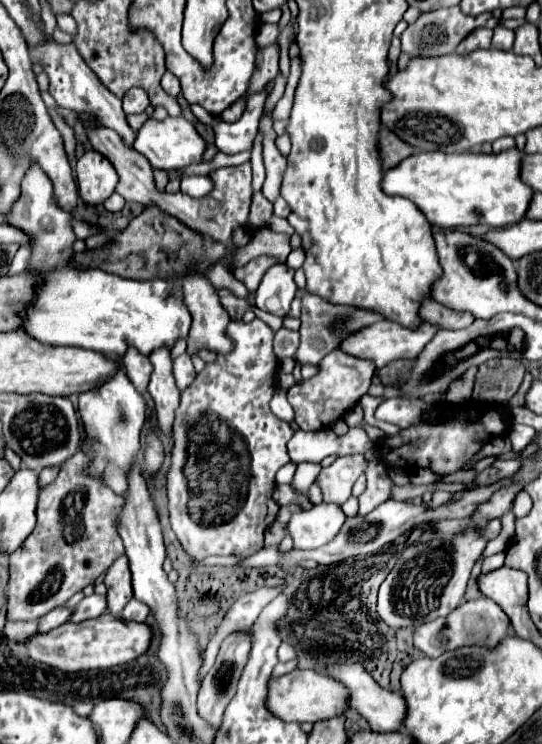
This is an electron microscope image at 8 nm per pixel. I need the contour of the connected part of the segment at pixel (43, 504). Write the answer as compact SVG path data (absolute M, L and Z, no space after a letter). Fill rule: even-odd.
M77 451L69 461L61 465L57 479L39 493L37 501L37 525L17 553L9 555L9 585L7 585L7 619L35 621L51 609L67 603L71 595L83 591L101 573L105 573L113 561L125 553L121 537L115 529L115 517L121 509L121 497L89 473L93 457Z

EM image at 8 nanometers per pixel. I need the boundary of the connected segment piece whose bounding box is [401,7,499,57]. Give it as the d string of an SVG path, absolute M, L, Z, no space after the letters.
M459 7L449 9L437 9L431 13L423 13L413 25L407 27L407 31L401 35L401 51L405 51L409 57L439 57L453 53L455 47L463 37L467 37L477 27L489 27L495 29L499 25L499 19L495 19L491 13L483 13L477 17L465 15Z

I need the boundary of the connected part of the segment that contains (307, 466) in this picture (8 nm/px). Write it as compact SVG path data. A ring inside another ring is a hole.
M299 463L297 465L297 471L295 471L295 477L291 479L291 485L293 485L293 491L295 493L307 493L307 489L311 487L311 483L315 481L317 473L321 471L321 465L319 463Z

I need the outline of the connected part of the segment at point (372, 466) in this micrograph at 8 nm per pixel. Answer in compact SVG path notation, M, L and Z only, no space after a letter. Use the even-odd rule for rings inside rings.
M369 461L365 467L367 487L359 495L359 511L357 515L371 513L379 503L391 499L393 481L387 477L387 465L383 461Z

